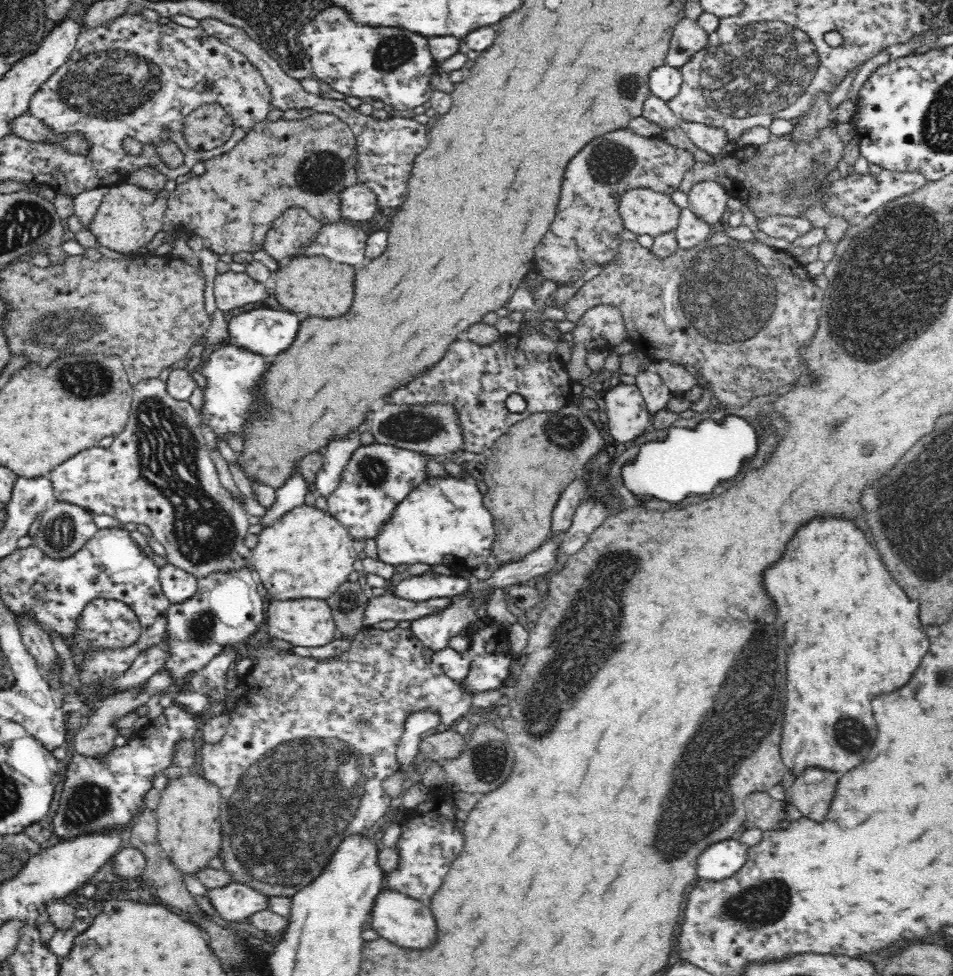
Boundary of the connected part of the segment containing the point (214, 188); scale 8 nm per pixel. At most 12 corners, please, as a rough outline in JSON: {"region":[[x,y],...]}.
{"region":[[332,114],[265,119],[163,216],[220,256],[288,208],[339,222],[356,138]]}

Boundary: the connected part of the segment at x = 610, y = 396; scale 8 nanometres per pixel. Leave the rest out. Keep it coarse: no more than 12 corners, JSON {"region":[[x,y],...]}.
{"region":[[635,385],[605,394],[614,440],[634,440],[650,424]]}

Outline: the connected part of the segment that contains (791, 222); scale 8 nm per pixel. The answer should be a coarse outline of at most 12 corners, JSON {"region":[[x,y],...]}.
{"region":[[769,214],[756,228],[788,242],[813,229],[804,216]]}

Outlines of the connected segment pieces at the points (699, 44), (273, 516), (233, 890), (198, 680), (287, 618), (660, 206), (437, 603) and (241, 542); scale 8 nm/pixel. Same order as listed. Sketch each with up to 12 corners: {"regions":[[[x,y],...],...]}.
{"regions":[[[682,17],[665,64],[679,69],[706,46],[709,33]],[[296,474],[276,489],[276,502],[260,518],[267,527],[304,505],[309,485]],[[230,883],[205,893],[220,917],[248,924],[268,896]],[[237,651],[213,658],[196,671],[189,686],[191,694],[210,701],[227,696],[226,676],[234,677]],[[326,599],[272,600],[268,634],[301,647],[334,640]],[[648,188],[619,196],[617,213],[636,236],[674,231],[680,207]],[[372,597],[363,626],[421,620],[448,609],[456,597],[412,601]],[[133,386],[109,447],[49,470],[54,498],[144,524],[197,579],[253,570],[248,514],[199,413]]]}

